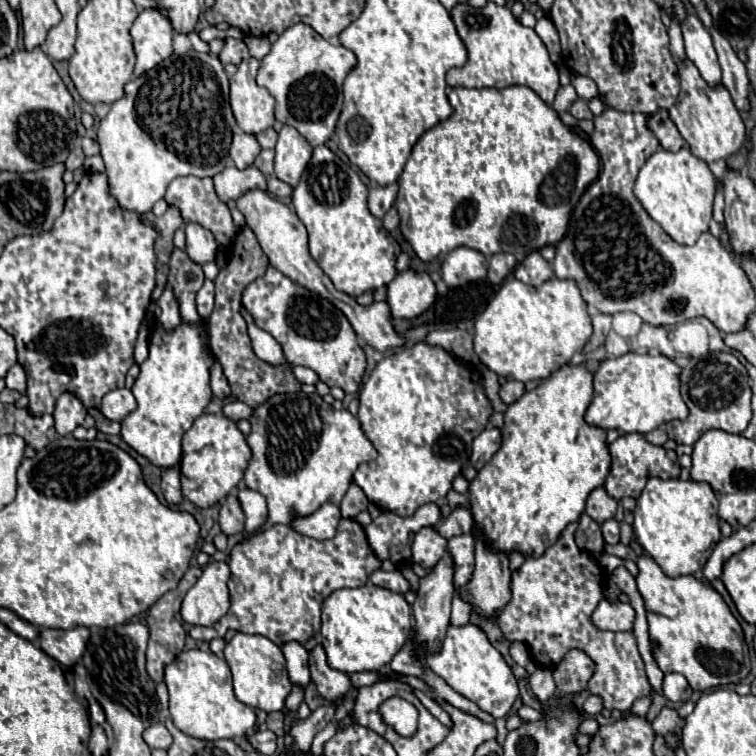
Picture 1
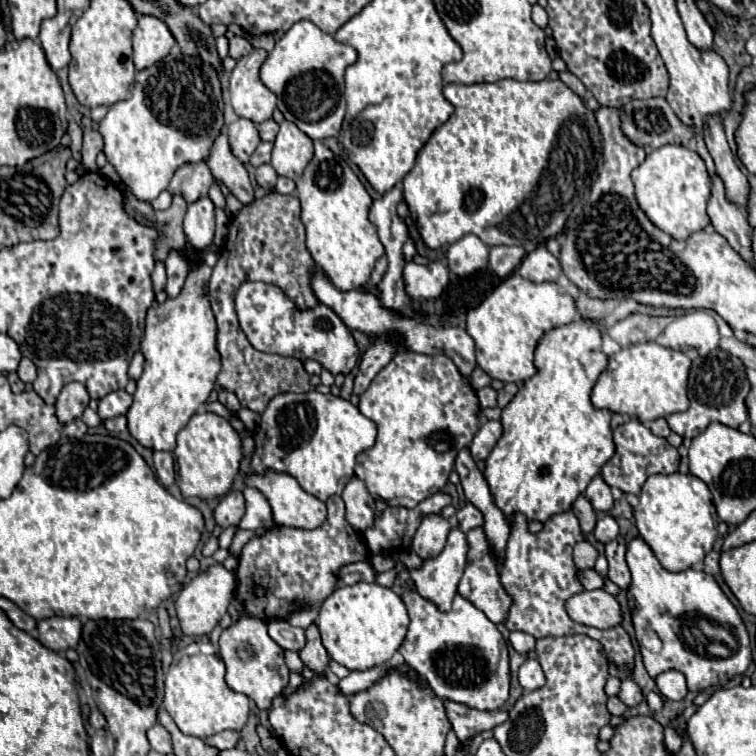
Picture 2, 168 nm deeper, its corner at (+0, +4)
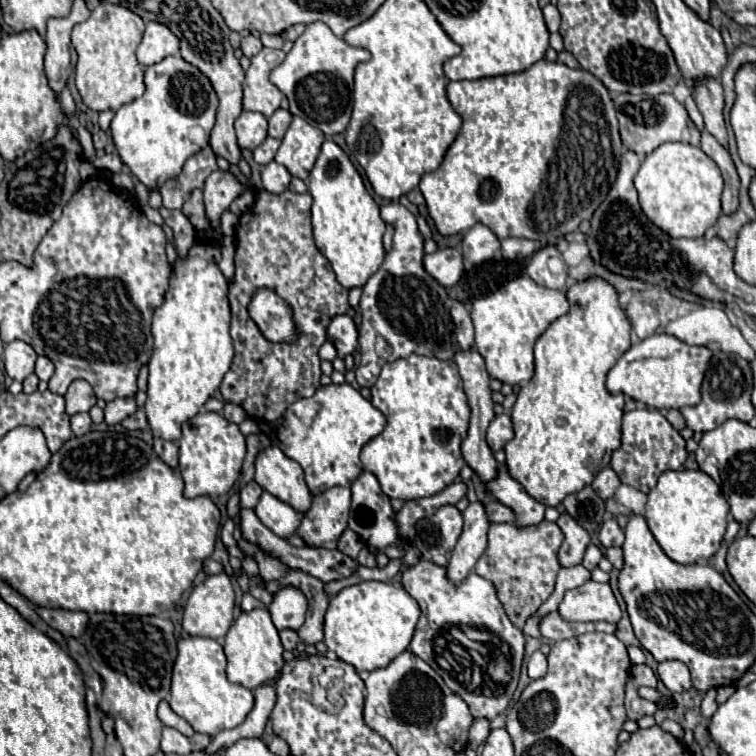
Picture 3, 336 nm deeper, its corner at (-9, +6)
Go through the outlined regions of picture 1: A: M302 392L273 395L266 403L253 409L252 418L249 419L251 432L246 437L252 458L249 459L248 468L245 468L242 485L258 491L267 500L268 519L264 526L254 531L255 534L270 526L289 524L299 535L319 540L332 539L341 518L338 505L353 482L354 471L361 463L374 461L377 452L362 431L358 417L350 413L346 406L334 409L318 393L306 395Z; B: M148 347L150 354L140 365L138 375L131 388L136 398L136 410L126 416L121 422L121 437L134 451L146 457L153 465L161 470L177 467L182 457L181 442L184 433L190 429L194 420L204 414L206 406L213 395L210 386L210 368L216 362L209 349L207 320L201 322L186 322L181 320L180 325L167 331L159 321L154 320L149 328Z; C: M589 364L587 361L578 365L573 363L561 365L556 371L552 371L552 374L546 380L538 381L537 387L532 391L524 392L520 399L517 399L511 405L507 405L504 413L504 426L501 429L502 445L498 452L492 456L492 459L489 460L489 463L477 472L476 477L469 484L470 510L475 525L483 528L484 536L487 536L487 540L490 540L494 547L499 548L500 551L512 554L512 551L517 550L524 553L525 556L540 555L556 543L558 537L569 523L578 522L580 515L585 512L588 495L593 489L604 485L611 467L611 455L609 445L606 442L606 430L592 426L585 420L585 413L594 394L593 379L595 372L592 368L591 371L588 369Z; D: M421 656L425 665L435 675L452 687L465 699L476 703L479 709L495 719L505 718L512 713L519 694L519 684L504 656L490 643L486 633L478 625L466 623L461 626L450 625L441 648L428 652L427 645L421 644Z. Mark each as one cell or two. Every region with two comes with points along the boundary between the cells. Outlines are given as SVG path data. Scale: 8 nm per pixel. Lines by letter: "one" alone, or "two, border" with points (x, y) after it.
A: two, border (337, 505), (332, 501), (324, 502), (309, 514), (296, 515), (289, 524)
B: one
C: one
D: one

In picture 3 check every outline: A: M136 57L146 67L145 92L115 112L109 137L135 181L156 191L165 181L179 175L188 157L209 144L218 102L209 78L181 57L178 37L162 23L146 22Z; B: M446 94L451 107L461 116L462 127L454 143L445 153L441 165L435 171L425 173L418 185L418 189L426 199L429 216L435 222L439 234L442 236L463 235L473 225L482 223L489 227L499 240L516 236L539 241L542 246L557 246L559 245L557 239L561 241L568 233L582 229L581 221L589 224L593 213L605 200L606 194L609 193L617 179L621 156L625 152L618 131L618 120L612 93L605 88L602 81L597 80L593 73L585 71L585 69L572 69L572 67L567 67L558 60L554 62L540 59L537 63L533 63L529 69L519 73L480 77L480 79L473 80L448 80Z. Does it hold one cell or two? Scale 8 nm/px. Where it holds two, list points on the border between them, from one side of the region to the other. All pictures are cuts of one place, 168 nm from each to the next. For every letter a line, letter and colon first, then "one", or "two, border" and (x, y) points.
A: two, border (179, 54), (165, 56), (159, 62), (155, 62), (146, 68)
B: one

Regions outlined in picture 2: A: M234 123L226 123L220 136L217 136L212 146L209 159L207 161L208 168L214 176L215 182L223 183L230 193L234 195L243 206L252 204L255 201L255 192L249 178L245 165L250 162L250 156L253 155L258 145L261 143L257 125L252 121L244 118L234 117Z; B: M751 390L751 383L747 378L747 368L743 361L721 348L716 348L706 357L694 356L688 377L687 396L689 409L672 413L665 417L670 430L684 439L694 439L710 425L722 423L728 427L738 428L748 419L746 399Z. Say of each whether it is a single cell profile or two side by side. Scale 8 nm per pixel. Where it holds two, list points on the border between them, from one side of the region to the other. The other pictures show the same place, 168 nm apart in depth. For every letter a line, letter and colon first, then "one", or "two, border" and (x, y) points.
A: two, border (226, 125), (226, 138), (231, 152), (244, 165)
B: one

